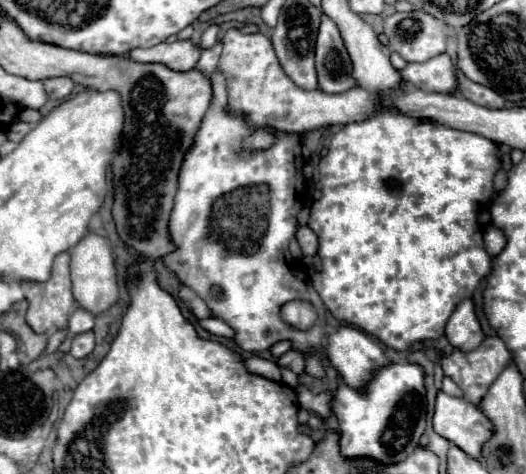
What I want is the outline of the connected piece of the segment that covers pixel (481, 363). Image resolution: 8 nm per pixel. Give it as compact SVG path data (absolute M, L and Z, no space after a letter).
M485 337L473 351L453 349L451 355L441 359L443 371L463 391L463 399L475 407L481 403L489 387L499 375L501 359L509 359L509 349L501 337Z

